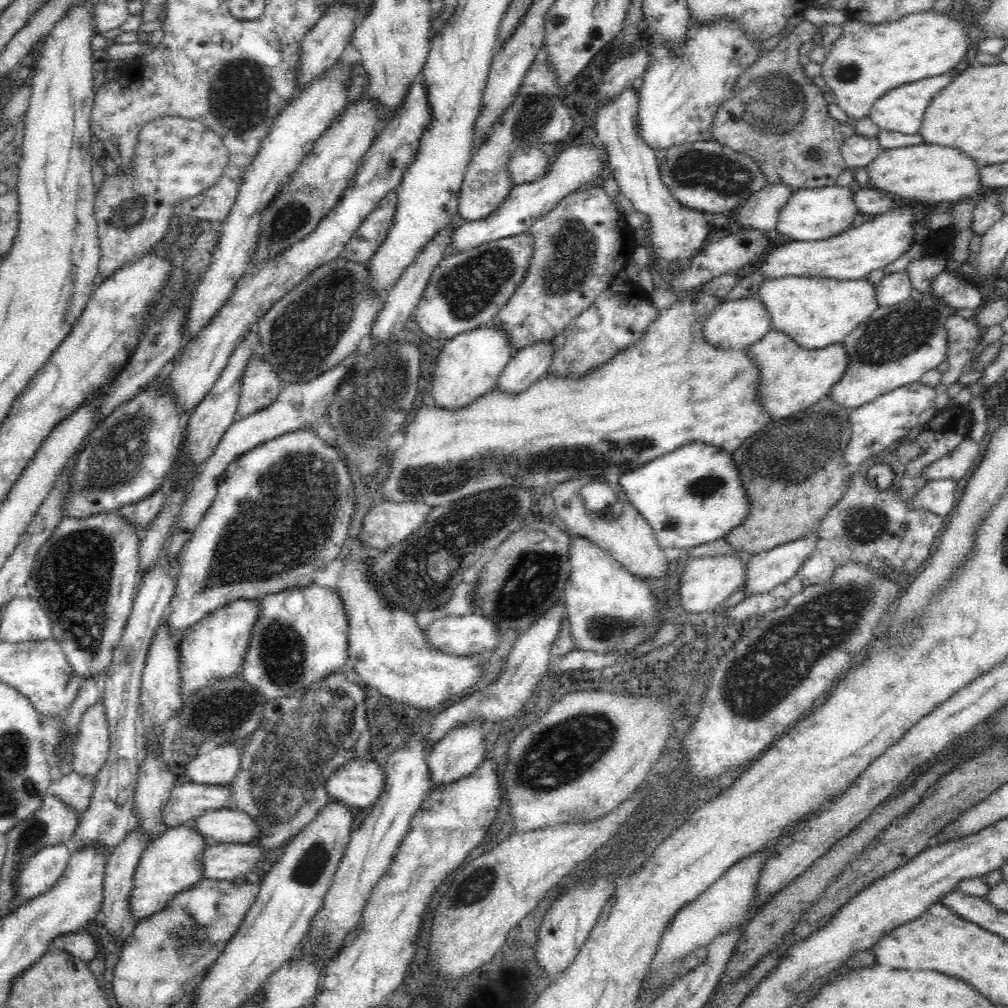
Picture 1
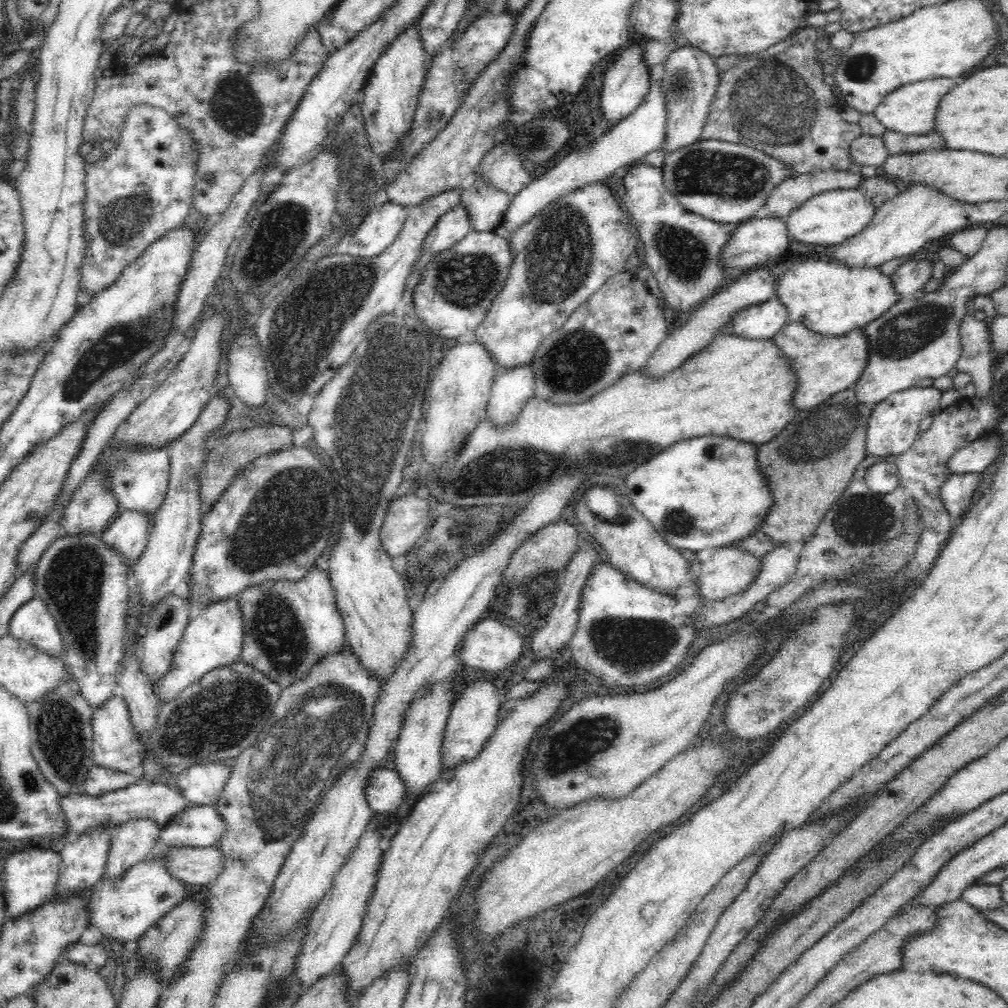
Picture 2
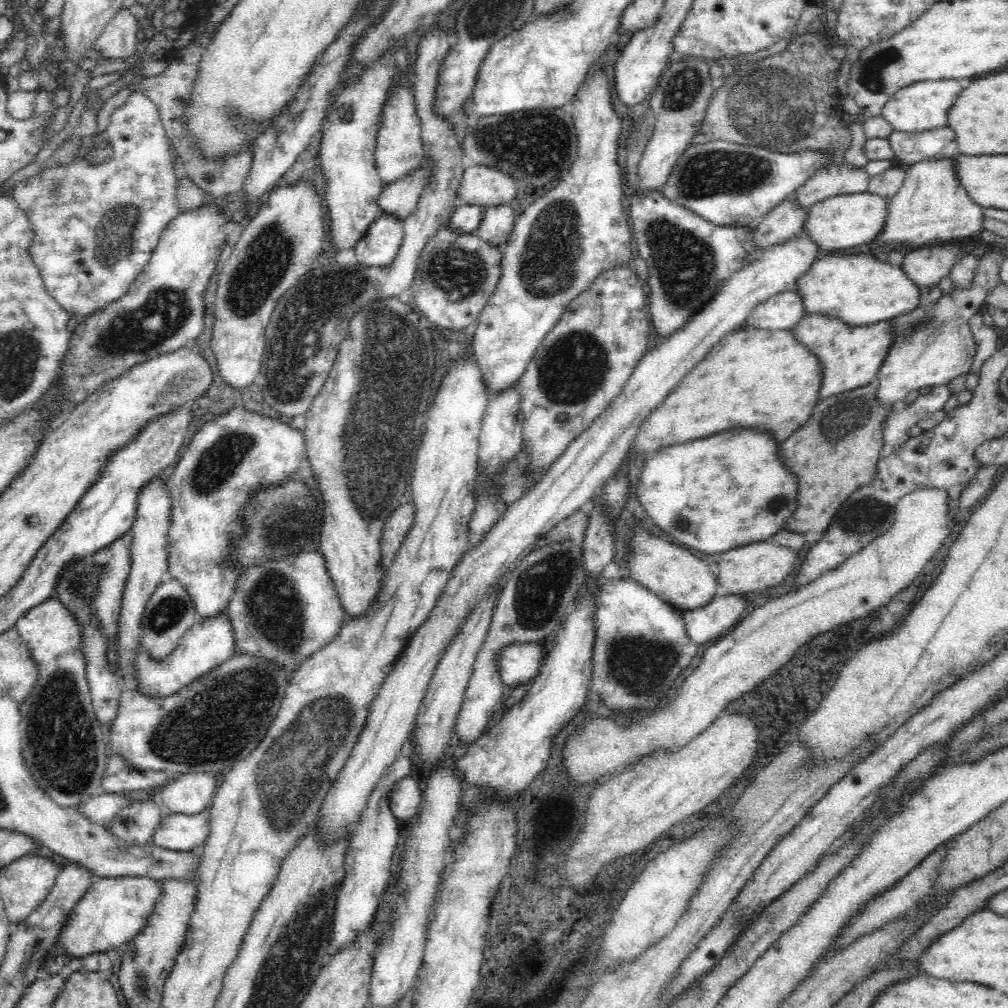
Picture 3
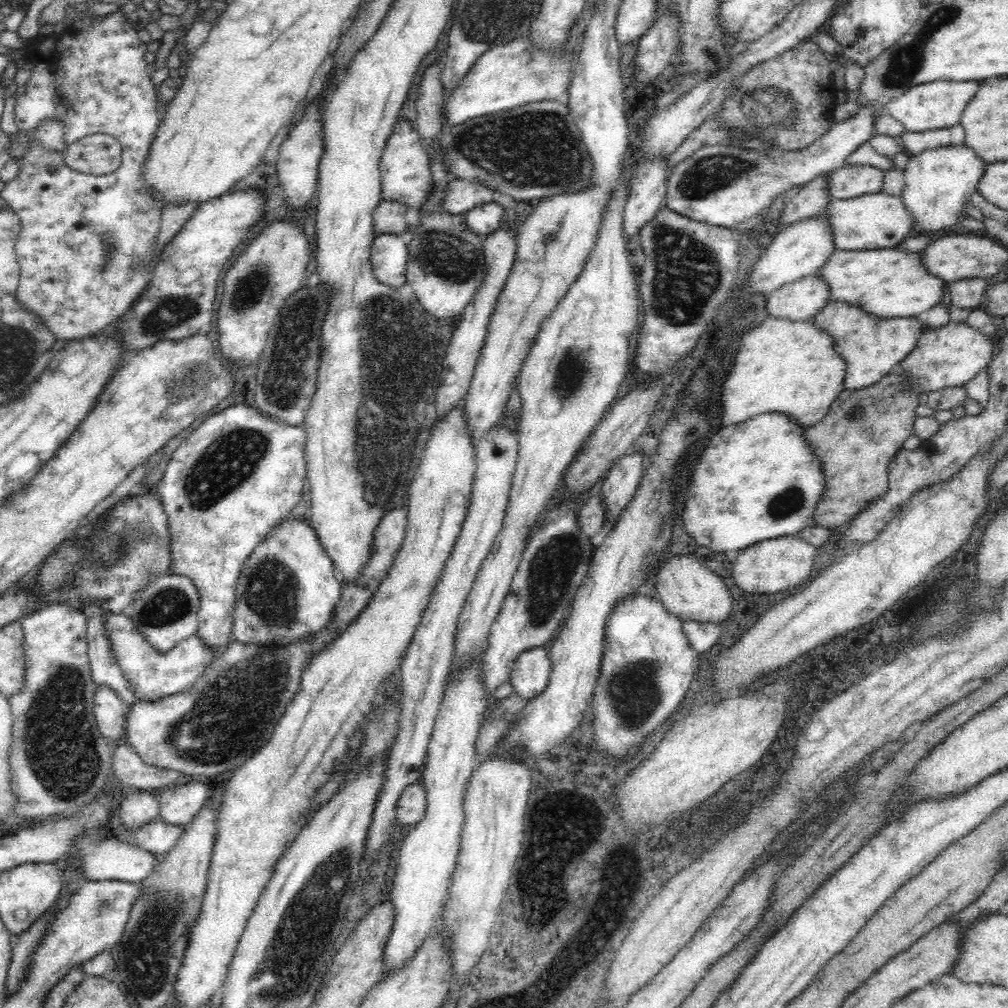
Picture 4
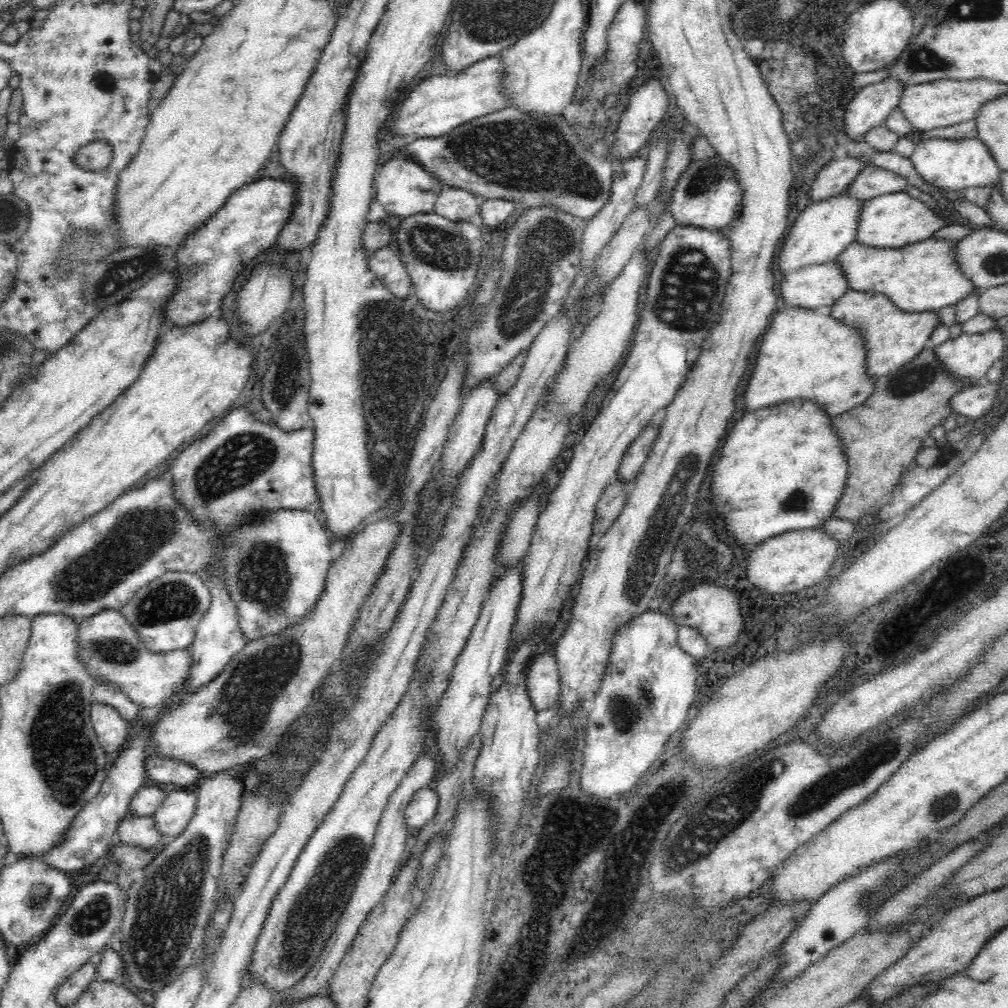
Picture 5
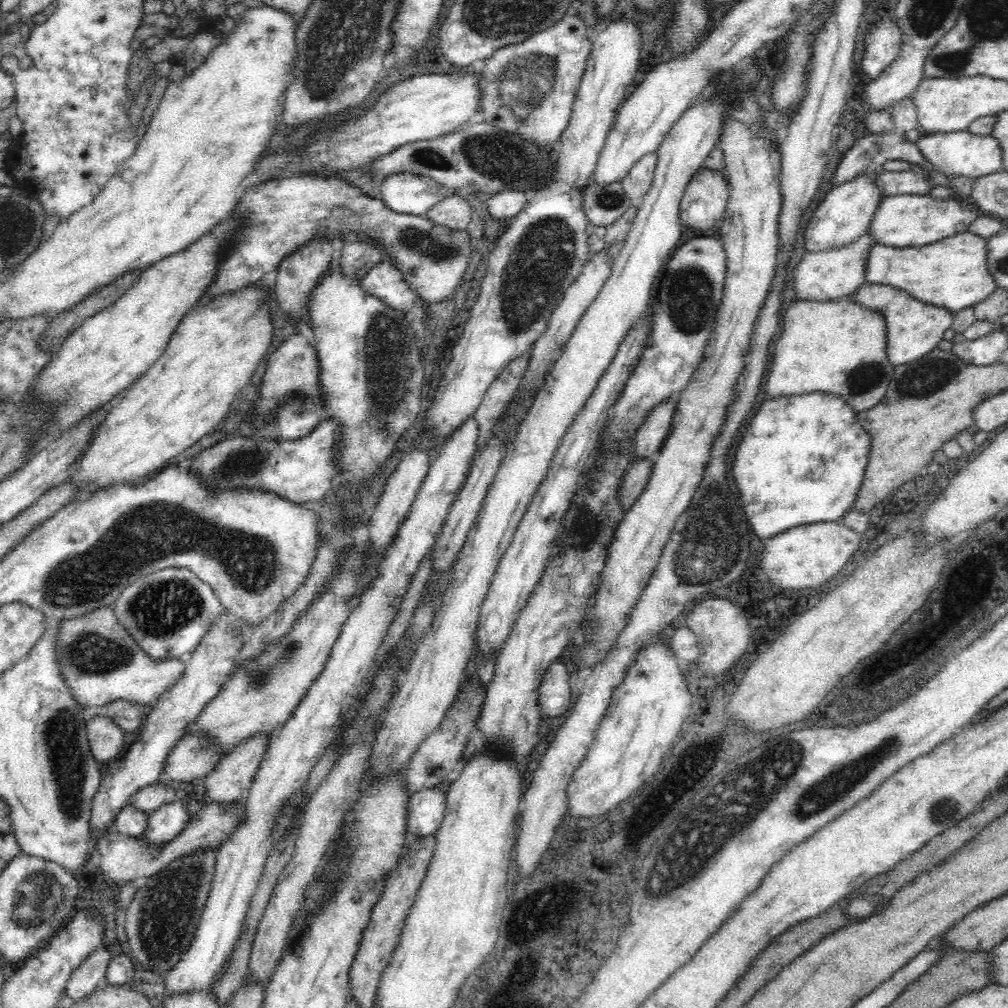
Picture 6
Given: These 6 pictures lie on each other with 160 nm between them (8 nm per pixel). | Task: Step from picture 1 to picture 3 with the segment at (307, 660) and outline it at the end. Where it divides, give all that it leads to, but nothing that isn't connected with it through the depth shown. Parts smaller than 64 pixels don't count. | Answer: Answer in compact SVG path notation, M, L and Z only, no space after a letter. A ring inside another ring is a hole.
M311 550L244 568L226 608L234 631L236 652L266 659L286 674L292 674L311 654L332 642L340 632L345 621L344 609L334 586L324 557L320 552Z

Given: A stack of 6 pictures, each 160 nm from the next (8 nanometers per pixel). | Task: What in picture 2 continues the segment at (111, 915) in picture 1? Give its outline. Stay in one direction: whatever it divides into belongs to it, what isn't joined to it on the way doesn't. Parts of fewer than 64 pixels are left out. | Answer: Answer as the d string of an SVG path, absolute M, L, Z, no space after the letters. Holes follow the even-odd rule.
M136 819L116 825L111 832L111 847L104 879L118 882L131 866L150 856L152 849L160 845L161 829L148 819Z

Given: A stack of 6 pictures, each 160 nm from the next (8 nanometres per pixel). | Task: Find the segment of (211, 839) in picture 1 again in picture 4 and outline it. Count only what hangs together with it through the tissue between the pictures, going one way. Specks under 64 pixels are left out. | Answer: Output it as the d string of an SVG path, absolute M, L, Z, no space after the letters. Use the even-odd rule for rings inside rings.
M158 817L129 833L132 834L131 840L138 846L163 856L177 844L184 831L185 827L181 824L170 824Z

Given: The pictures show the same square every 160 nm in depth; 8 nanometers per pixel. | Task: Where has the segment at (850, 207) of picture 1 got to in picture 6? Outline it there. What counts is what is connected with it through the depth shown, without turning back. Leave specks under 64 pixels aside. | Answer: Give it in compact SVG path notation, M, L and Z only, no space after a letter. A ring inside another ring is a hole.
M919 194L883 196L872 216L868 233L872 235L874 241L886 246L896 248L922 246L954 236L958 232L968 231L970 222L981 214L975 204L968 203L964 198L936 199Z

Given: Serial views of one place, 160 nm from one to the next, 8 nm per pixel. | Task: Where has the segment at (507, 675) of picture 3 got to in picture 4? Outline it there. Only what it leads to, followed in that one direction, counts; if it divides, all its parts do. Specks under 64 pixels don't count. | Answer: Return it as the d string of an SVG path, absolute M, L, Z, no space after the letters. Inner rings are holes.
M545 647L524 650L512 664L509 683L524 702L534 698L546 688L550 674L550 657Z

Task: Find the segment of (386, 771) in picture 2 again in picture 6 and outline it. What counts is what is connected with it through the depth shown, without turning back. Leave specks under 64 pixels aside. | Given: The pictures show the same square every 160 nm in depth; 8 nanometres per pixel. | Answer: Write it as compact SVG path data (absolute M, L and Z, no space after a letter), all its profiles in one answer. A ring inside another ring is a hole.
M443 787L423 788L409 796L406 828L416 836L435 834L445 816Z

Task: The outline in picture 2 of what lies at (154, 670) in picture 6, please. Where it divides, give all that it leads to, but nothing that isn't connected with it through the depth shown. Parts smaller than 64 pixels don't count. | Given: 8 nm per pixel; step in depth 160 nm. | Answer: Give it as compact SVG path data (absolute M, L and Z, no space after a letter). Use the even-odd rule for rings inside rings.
M236 598L218 601L204 607L200 614L186 625L184 634L175 650L170 670L155 686L157 697L161 701L172 700L211 670L240 660L244 642L243 628L242 611Z

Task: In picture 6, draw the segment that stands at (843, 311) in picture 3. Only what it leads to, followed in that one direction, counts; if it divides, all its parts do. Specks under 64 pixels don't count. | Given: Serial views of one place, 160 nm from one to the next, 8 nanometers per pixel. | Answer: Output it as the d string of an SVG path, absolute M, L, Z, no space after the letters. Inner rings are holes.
M969 230L916 247L896 248L876 243L868 248L865 280L868 284L892 286L919 302L953 312L973 308L997 288L987 270L986 239Z

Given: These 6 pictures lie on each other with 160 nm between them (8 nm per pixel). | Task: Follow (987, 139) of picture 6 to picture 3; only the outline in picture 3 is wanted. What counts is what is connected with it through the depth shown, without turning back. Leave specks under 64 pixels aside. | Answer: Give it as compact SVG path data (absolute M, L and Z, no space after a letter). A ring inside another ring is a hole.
M954 157L915 162L905 171L905 179L900 190L888 201L888 206L886 206L888 214L880 232L868 244L876 244L878 247L892 244L896 246L896 249L908 251L927 244L952 243L956 239L961 240L977 233L980 234L985 219L982 209L982 206L977 205L968 197L968 193L960 185L954 173Z

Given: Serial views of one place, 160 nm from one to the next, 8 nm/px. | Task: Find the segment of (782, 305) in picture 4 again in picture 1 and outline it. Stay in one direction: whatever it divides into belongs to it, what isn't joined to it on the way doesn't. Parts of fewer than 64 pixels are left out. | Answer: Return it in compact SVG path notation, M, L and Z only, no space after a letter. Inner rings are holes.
M744 298L739 300L722 301L722 304L714 307L708 314L707 320L703 323L703 336L708 345L716 349L744 349L754 342L760 341L769 331L771 331L770 313L757 298Z

